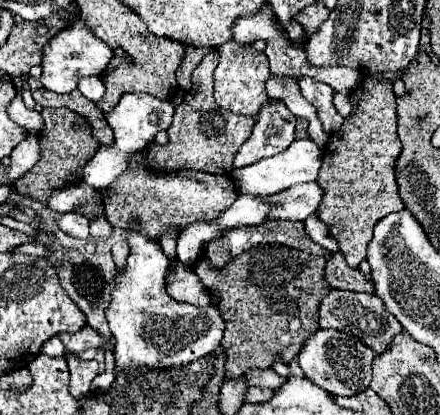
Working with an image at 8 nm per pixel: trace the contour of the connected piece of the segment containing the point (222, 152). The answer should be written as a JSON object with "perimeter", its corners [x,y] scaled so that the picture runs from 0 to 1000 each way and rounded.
{"perimeter":[[[495,120],[477,125],[464,135],[464,145],[450,154],[450,164],[436,178],[436,212],[418,227],[414,246],[400,260],[395,294],[382,308],[382,333],[386,342],[377,352],[364,352],[355,342],[336,347],[327,361],[336,400],[350,410],[418,410],[418,405],[441,405],[441,410],[464,410],[482,419],[523,419],[527,414],[527,386],[545,352],[564,337],[573,323],[573,308],[582,299],[582,284],[573,280],[545,280],[527,275],[523,265],[509,265],[505,255],[491,251],[482,231],[482,207],[486,207],[486,169],[495,159]]]}

